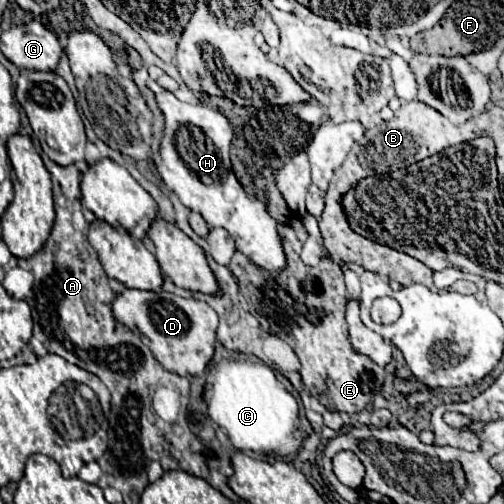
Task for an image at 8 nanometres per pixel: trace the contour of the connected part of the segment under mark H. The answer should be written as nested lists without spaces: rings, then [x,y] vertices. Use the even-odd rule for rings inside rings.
[[[172,92],[156,94],[156,100],[164,114],[164,132],[158,160],[150,162],[152,176],[174,192],[186,208],[200,212],[210,226],[224,228],[236,240],[236,248],[254,264],[268,270],[282,270],[286,266],[286,258],[276,222],[270,218],[262,202],[248,198],[230,168],[228,150],[234,134],[224,114],[202,104],[192,106],[180,102]]]

